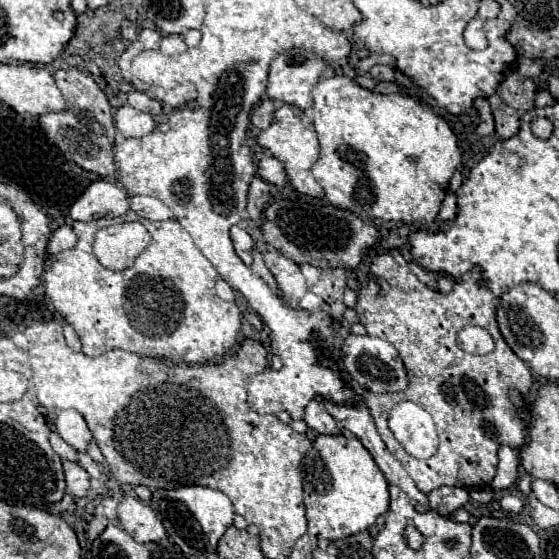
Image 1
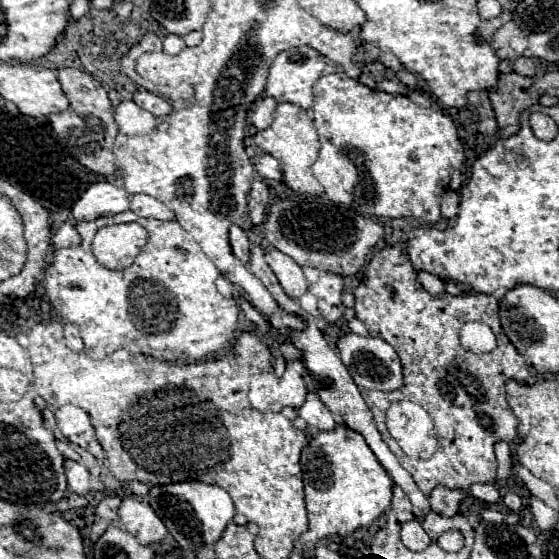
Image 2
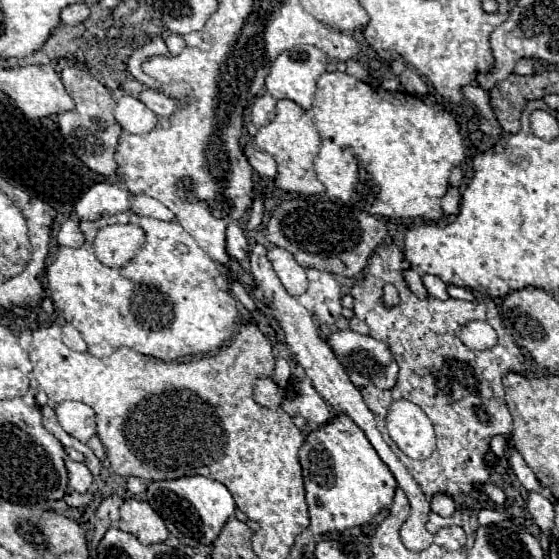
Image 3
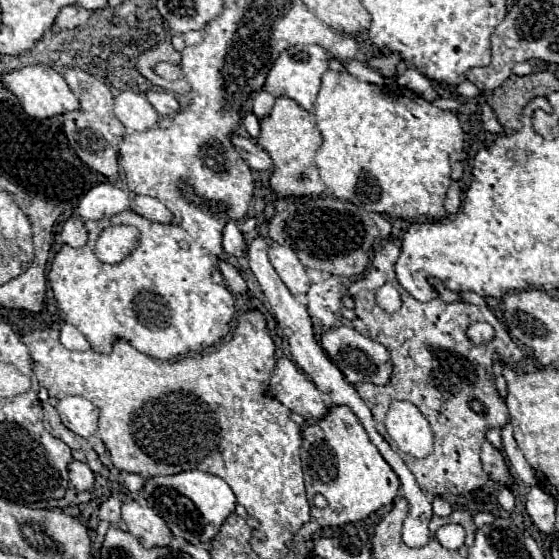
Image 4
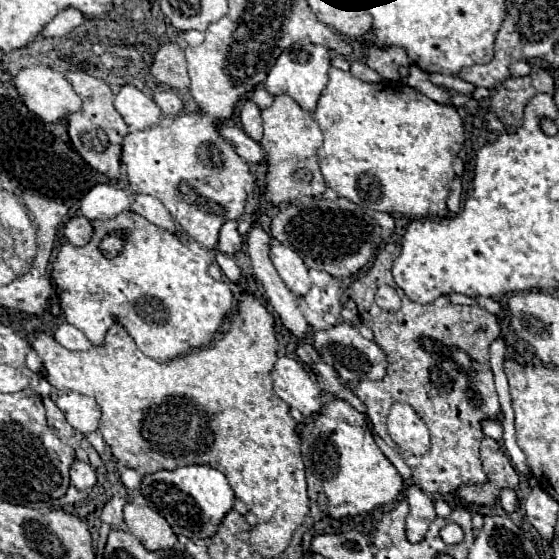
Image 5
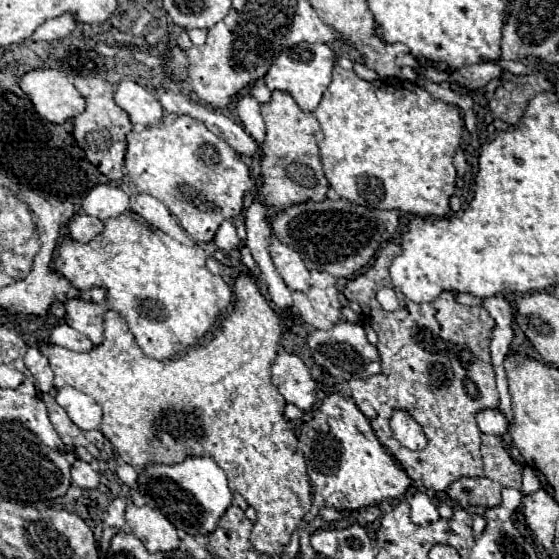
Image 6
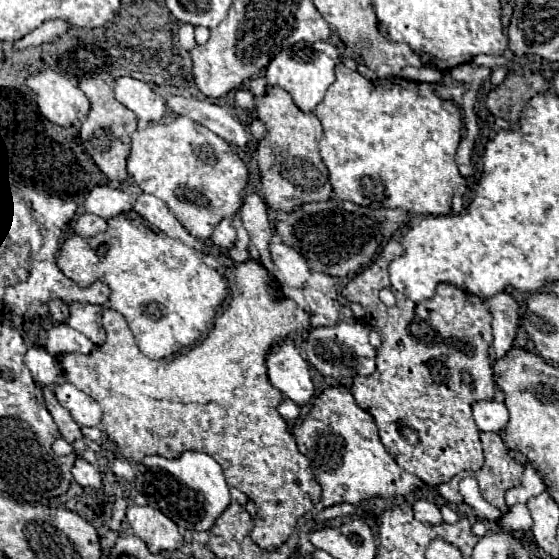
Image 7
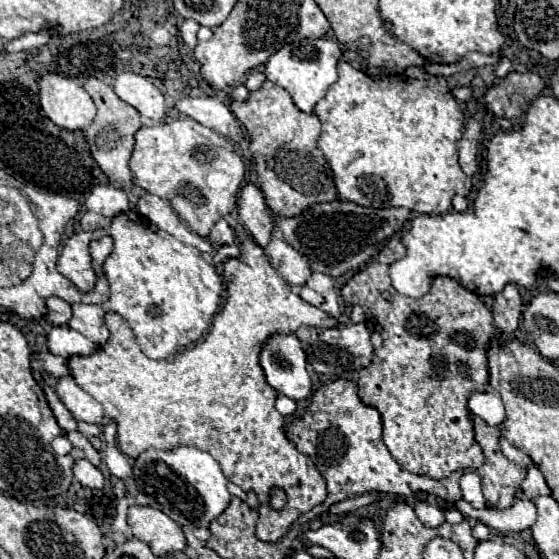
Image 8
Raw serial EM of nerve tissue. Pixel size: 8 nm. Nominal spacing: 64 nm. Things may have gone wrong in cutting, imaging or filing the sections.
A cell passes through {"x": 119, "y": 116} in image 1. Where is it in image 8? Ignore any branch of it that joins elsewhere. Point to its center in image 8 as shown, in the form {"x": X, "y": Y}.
{"x": 150, "y": 102}

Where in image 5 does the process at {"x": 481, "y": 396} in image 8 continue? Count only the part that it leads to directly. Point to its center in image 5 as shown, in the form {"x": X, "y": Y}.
{"x": 493, "y": 428}

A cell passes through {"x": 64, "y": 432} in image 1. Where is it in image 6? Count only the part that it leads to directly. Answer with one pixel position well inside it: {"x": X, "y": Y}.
{"x": 84, "y": 413}

